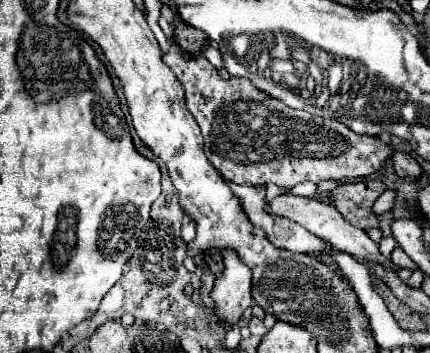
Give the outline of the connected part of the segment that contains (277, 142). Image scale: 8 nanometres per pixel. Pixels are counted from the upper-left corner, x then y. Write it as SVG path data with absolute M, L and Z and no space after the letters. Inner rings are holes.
M171 48L167 54L163 54L163 60L185 88L187 108L195 116L201 128L201 134L205 138L207 158L221 172L221 176L229 182L247 184L247 186L273 182L285 190L291 190L295 184L305 182L305 180L311 180L315 184L321 180L337 180L337 182L359 180L359 178L365 178L377 172L393 156L393 148L389 144L379 142L379 138L367 136L367 134L359 136L337 120L313 116L305 110L293 110L285 106L281 100L267 96L263 90L257 90L247 78L223 80L205 56L187 60L181 54L181 50Z

